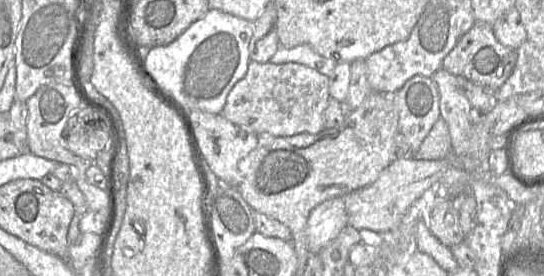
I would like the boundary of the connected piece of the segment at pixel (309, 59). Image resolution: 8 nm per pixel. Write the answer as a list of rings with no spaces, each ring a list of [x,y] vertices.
[[[280,42],[277,52],[271,58],[270,62],[273,64],[298,63],[328,77],[338,64],[333,59],[321,56],[310,45],[303,44],[294,48],[285,48],[280,45]]]

